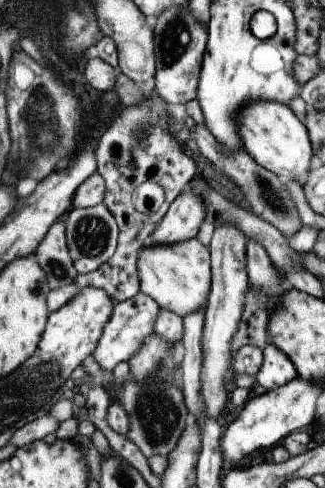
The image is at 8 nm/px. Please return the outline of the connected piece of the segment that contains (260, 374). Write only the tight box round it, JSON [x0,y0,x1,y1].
[255,344,297,391]

